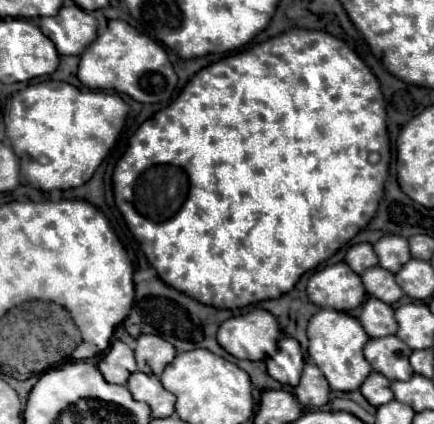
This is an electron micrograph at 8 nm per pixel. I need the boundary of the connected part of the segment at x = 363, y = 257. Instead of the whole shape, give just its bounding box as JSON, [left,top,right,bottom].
[345,244,379,274]

